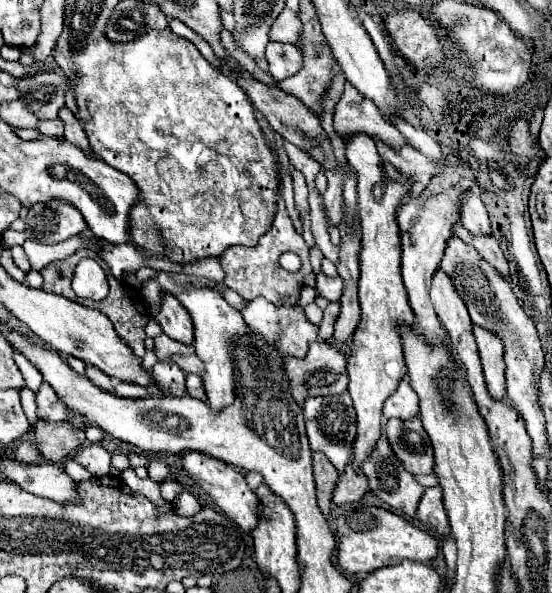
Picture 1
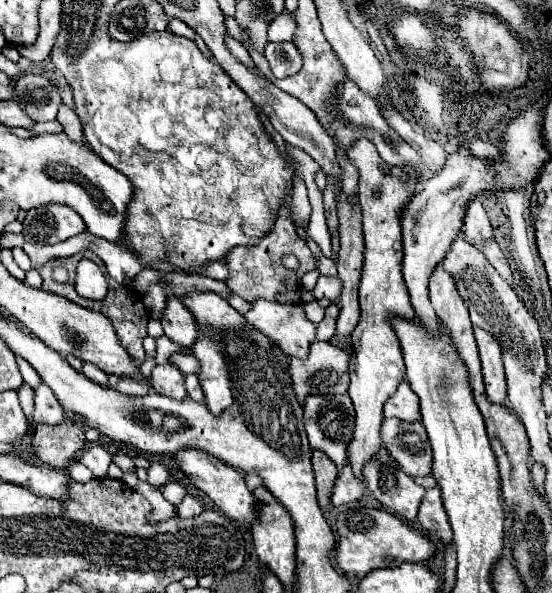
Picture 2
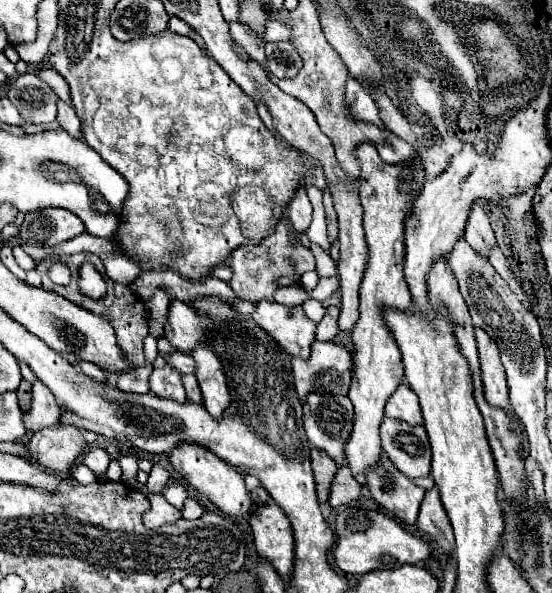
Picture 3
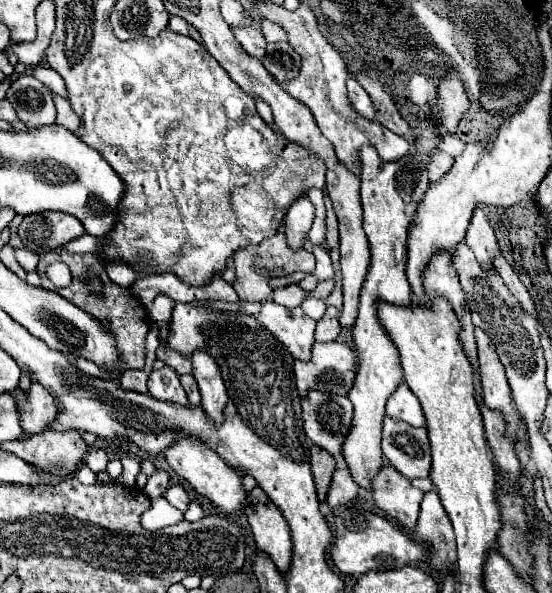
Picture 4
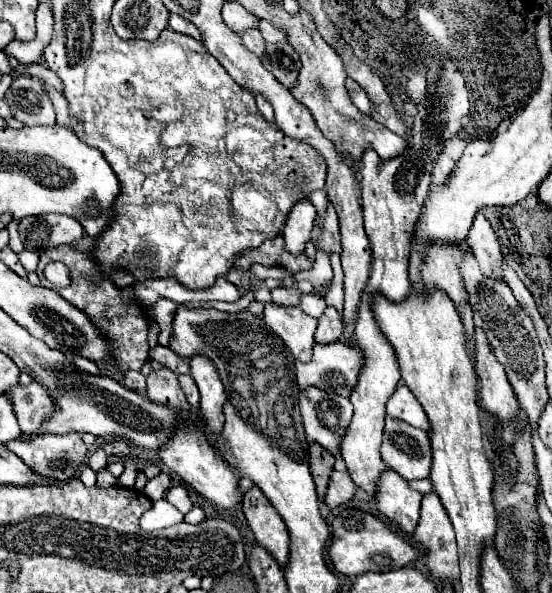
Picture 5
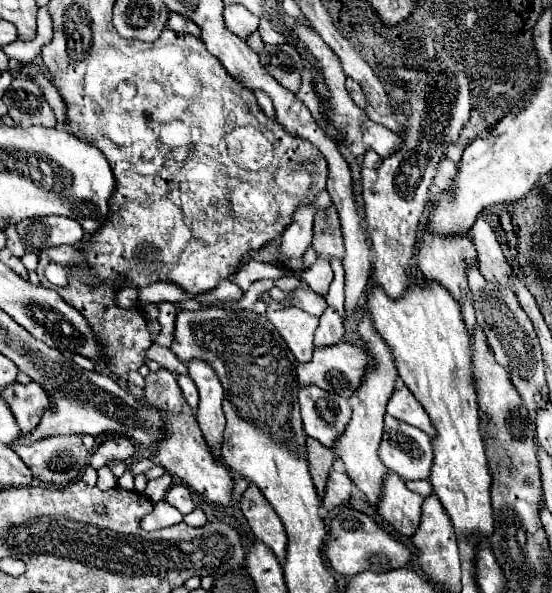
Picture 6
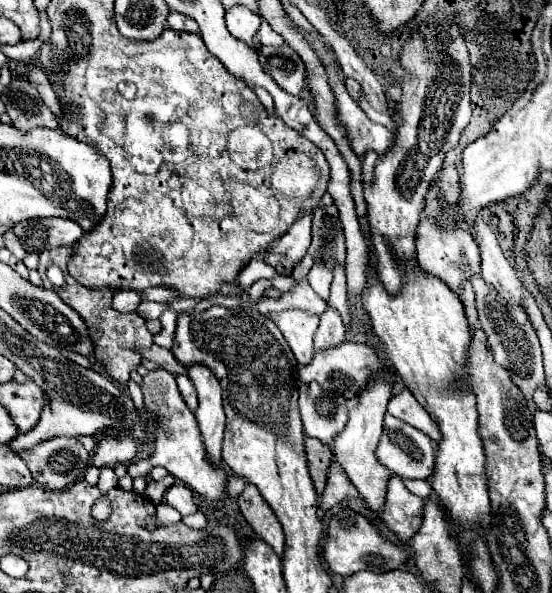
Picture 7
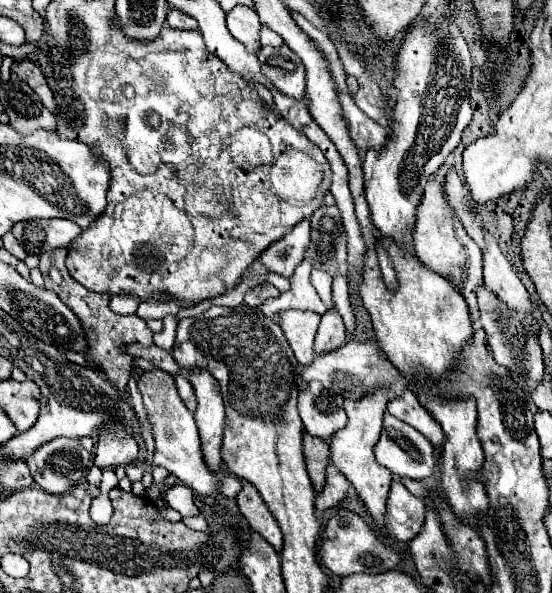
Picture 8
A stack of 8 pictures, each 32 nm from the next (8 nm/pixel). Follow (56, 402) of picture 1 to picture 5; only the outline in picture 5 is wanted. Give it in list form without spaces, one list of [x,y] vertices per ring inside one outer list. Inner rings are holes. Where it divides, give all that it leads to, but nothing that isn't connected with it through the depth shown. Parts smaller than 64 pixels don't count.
[[[30,382],[26,388],[16,386],[12,388],[12,392],[6,392],[6,394],[12,396],[18,424],[24,434],[36,434],[42,422],[52,418],[56,410],[52,398],[38,382]]]

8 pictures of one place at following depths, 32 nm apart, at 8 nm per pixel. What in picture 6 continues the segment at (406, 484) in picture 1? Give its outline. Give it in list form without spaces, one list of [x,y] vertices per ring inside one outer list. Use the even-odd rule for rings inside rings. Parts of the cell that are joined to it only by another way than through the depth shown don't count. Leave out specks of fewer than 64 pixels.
[[[388,472],[382,480],[382,496],[378,512],[400,534],[412,536],[420,524],[422,500],[424,498],[420,494],[406,488],[406,482],[398,474]]]

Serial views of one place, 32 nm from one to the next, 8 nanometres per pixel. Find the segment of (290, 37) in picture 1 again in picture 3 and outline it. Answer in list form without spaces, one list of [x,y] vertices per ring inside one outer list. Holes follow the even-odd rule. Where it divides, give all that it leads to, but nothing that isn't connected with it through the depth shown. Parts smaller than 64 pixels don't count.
[[[268,20],[266,24],[266,42],[280,42],[290,40],[292,28],[282,20]]]

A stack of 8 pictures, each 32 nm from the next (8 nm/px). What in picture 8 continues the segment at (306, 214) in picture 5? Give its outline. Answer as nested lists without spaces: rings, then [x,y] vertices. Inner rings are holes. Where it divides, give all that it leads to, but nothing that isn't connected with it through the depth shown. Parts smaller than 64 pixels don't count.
[[[310,218],[300,220],[284,238],[270,244],[262,254],[262,264],[280,276],[292,276],[294,268],[302,262],[310,244]]]

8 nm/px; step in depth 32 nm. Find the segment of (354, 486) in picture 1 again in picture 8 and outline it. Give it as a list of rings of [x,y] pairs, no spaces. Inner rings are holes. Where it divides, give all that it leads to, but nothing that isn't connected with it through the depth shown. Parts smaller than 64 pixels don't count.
[[[330,466],[326,470],[326,486],[316,498],[316,508],[318,510],[328,510],[328,508],[336,506],[338,502],[342,502],[346,498],[346,490],[348,488],[350,488],[348,478],[342,476],[338,468]]]

